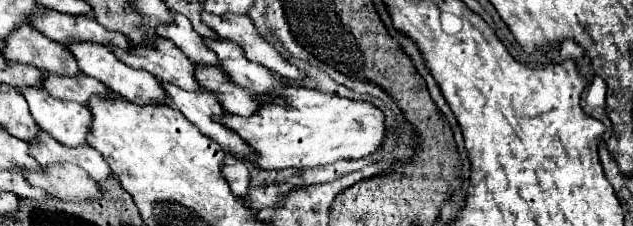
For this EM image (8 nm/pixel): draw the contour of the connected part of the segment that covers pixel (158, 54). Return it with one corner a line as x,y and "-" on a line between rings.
157,36
155,48
131,46
131,50
109,46
111,52
127,66
147,70
149,74
167,80
183,90
203,90
193,76
193,62
179,50
171,40

